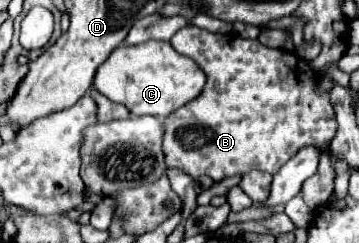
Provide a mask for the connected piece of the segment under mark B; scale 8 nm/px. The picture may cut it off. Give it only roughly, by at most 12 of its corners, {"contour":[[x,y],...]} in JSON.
{"contour":[[183,27],[207,75],[165,119],[167,167],[277,173],[337,131],[285,49]]}

